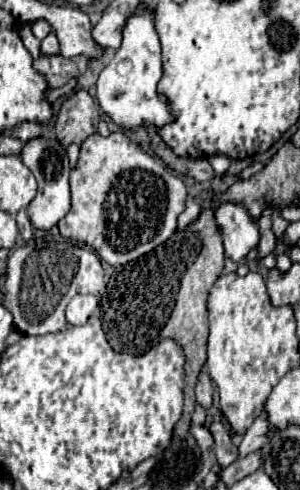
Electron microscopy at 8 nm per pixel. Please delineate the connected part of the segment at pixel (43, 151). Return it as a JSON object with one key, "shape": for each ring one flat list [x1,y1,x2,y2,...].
{"shape":[[37,136,25,142,21,148,21,160,23,164,33,172,37,178,39,190,33,202,29,204,29,220,33,222,35,228,49,230,53,228,71,208,71,190,69,190,69,160,65,148,59,144,55,136]]}

